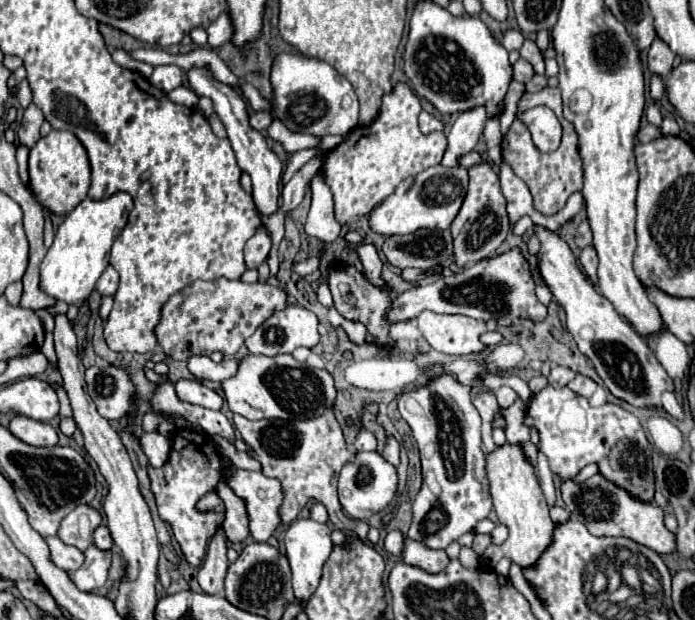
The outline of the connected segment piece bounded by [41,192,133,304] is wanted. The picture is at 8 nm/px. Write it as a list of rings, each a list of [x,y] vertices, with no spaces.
[[[115,192],[115,196],[109,196],[107,200],[91,200],[89,196],[81,200],[59,226],[55,242],[41,264],[41,288],[49,296],[65,300],[67,304],[85,302],[109,264],[111,244],[125,228],[131,208],[133,198],[127,192]]]

